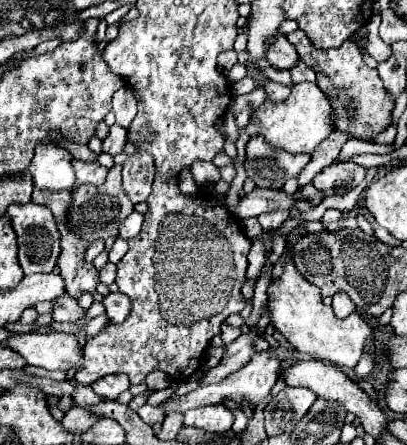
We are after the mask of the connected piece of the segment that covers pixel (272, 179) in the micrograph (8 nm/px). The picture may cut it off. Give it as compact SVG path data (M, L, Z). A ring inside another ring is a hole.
M255 135L247 141L245 169L247 177L257 183L257 187L281 189L287 179L301 173L305 163L311 159L303 153L289 153L269 145L263 135Z

